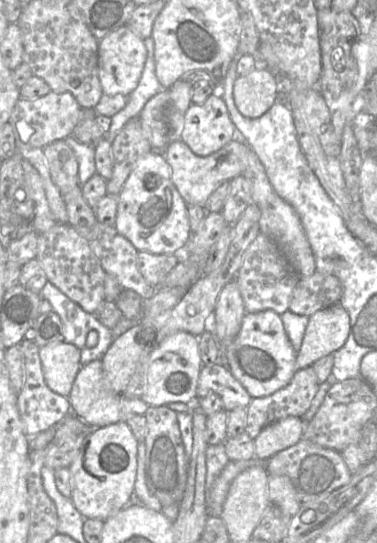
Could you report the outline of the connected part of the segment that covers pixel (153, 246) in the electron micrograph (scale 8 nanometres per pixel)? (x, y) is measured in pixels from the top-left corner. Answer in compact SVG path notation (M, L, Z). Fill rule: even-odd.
M150 152L137 160L117 195L114 227L138 251L152 254L174 254L189 240L192 230L187 202L172 182L171 167L160 152Z

